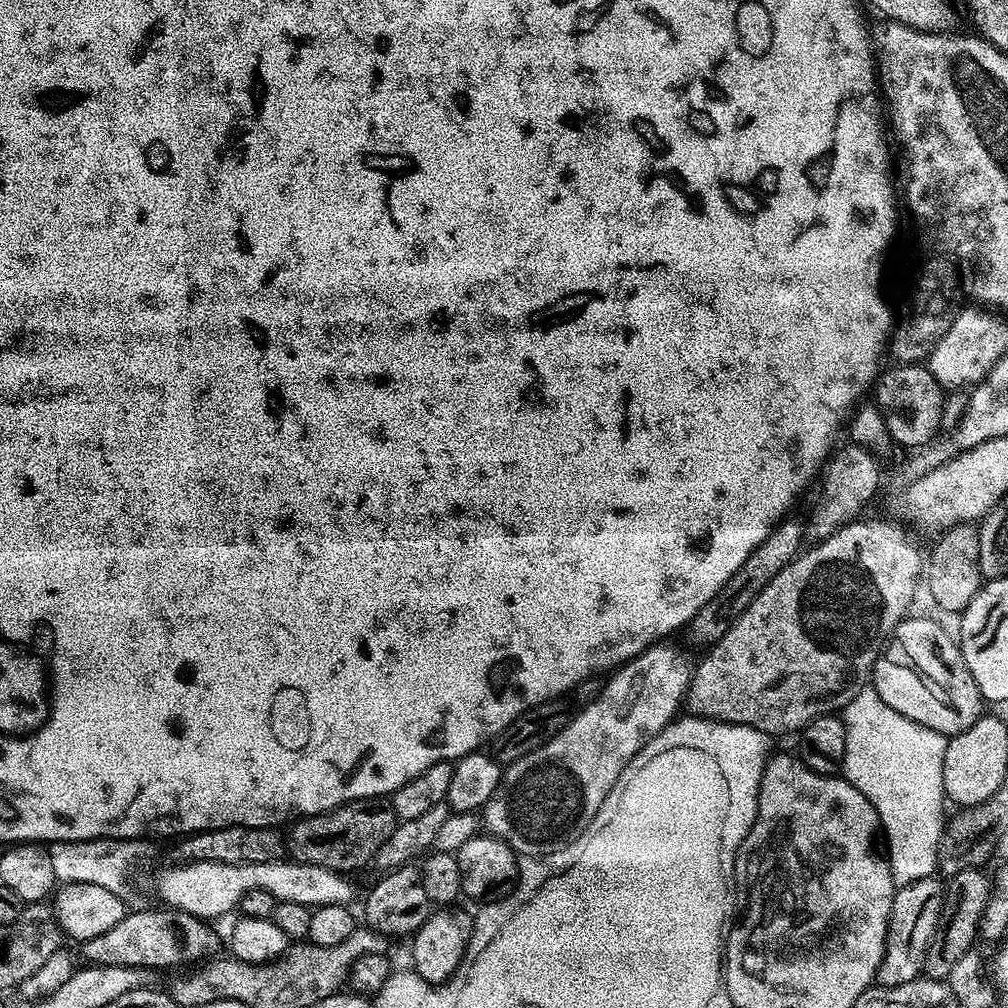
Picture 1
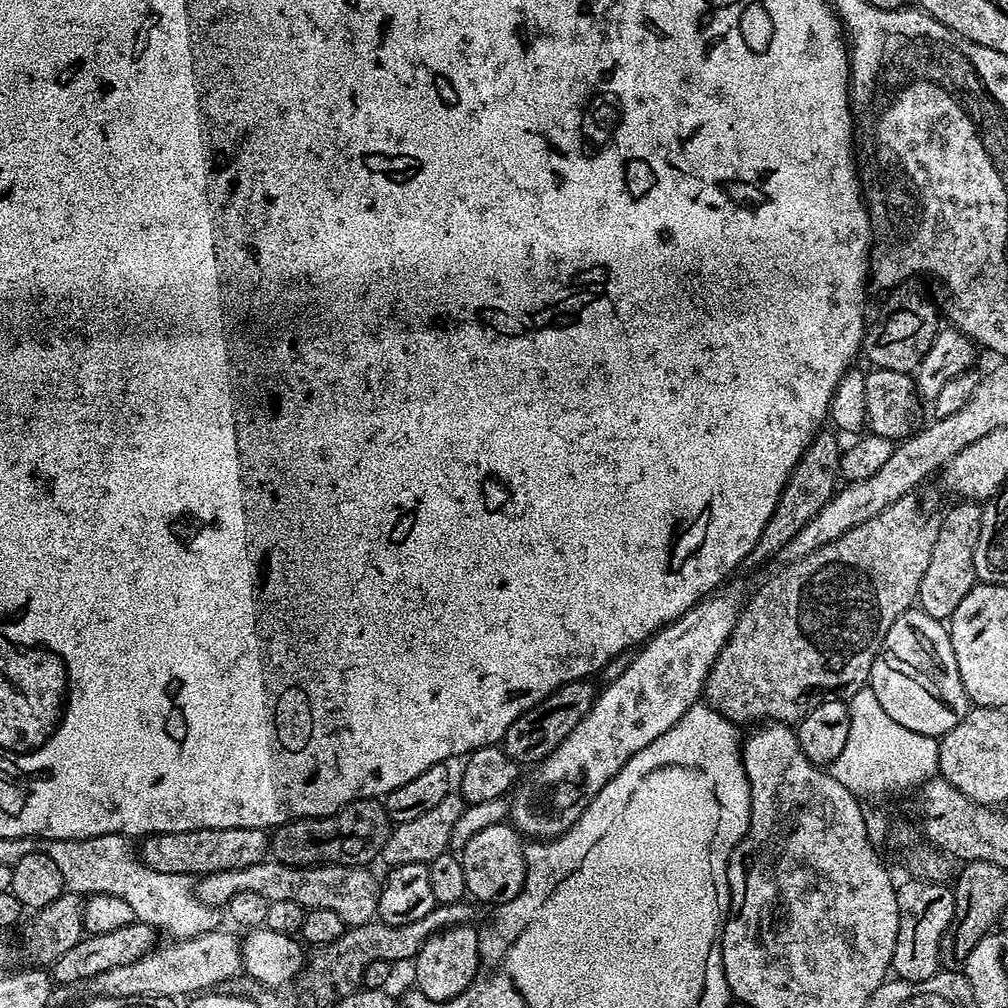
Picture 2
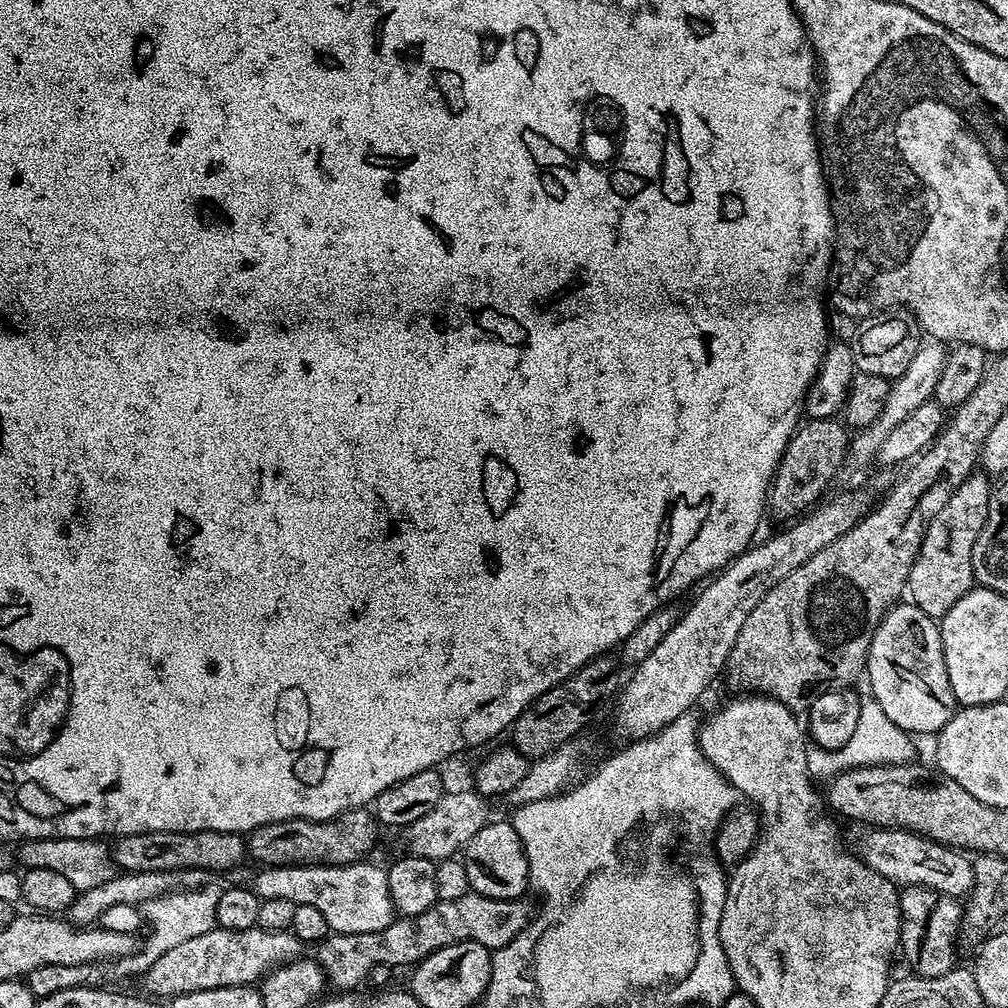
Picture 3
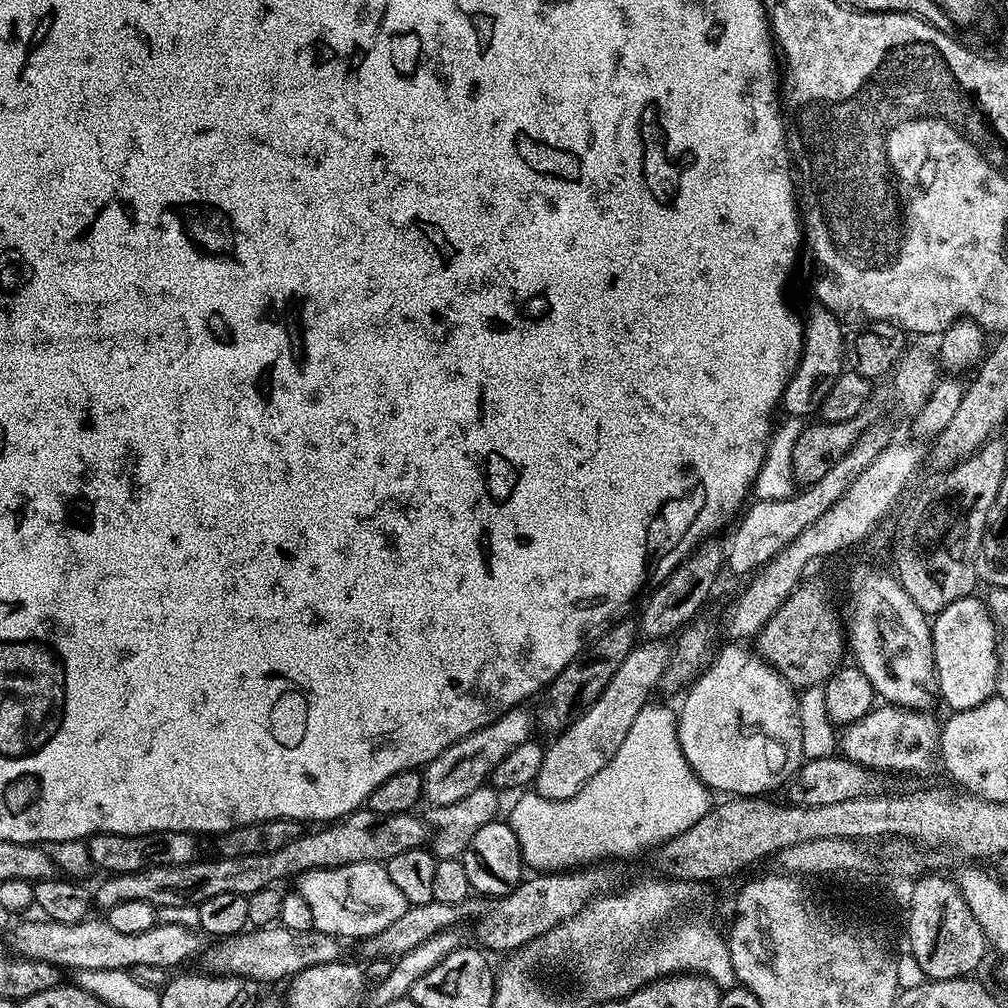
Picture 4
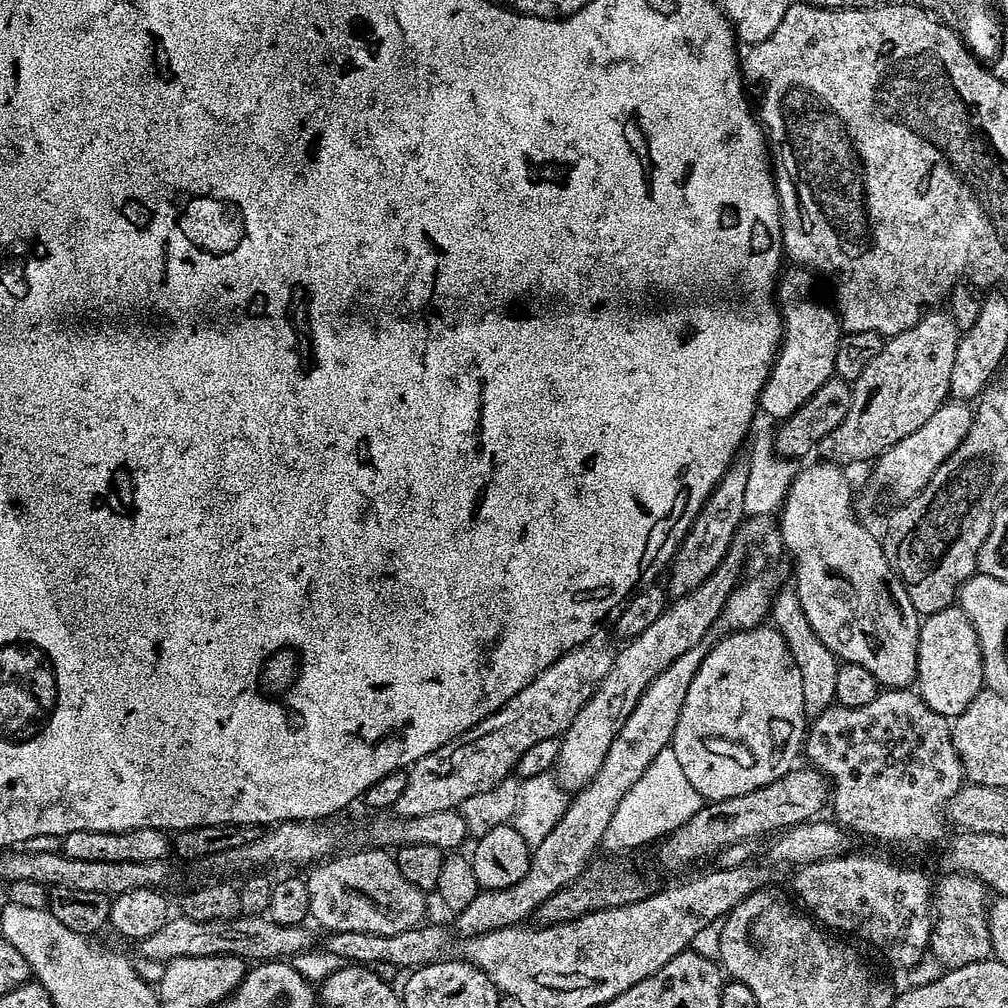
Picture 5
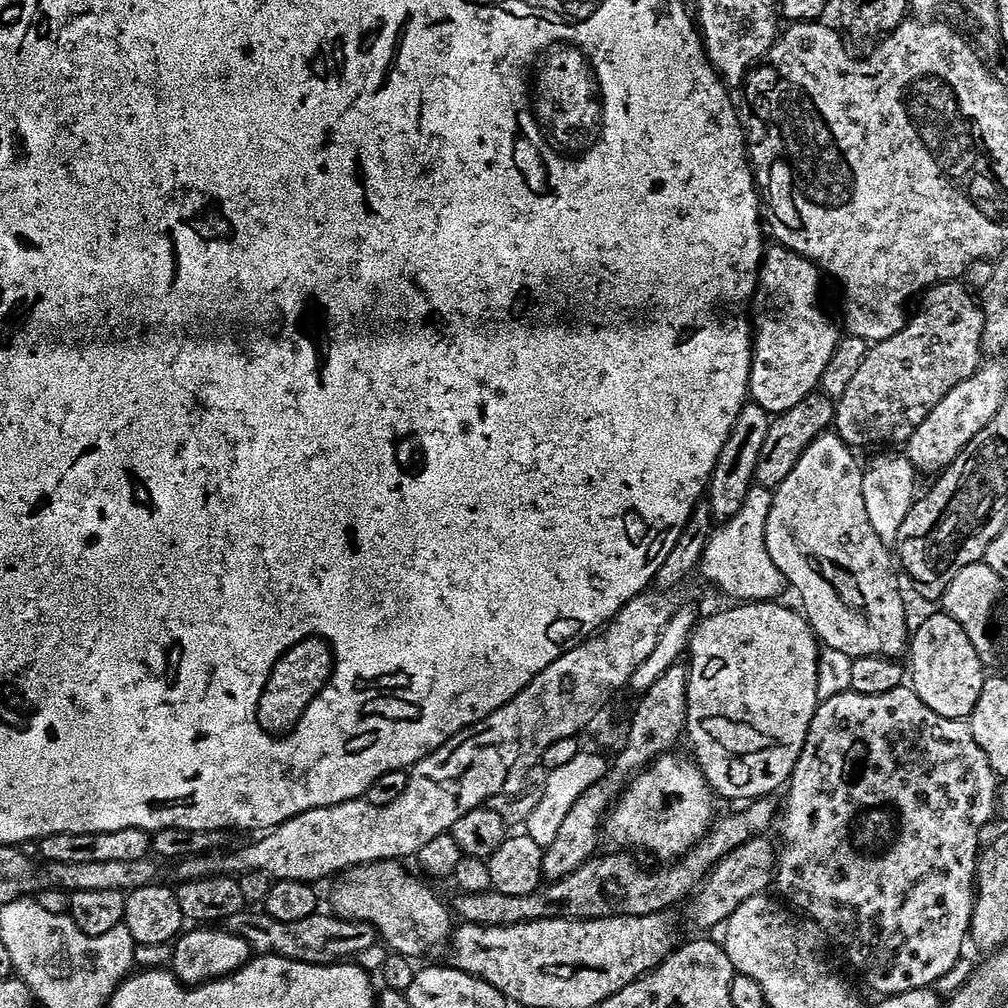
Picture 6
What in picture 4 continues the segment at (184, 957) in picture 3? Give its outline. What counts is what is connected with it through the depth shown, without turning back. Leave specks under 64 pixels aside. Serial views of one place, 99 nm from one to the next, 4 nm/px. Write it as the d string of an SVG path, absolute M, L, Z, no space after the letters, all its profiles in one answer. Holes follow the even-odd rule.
M281 924L253 929L238 936L217 941L216 948L205 947L202 961L209 973L225 976L243 976L254 982L285 981L310 966L324 965L341 957L341 941L325 932L312 929L306 932L290 931Z

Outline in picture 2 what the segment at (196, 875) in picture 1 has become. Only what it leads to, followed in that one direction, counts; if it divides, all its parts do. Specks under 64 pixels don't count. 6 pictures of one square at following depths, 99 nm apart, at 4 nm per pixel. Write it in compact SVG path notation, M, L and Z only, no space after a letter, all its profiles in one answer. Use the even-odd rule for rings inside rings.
M265 862L233 872L210 872L199 877L198 895L204 904L211 906L227 905L234 894L242 890L254 890L270 900L293 900L304 905L305 909L321 908L334 910L345 925L355 926L369 923L376 916L378 880L368 873L367 867L342 868L338 864L326 864L314 868L290 868L287 864Z

